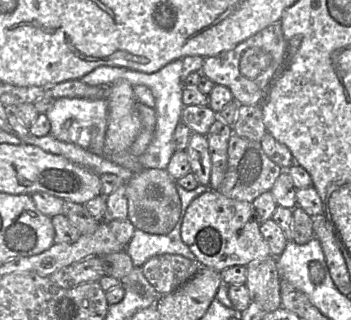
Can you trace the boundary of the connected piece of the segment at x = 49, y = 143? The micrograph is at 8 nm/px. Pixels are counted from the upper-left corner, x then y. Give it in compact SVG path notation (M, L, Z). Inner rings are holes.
M29 134L22 138L22 144L34 145L48 153L62 156L99 176L105 173L115 174L126 183L133 174L131 170L117 165L103 156L91 153L76 144L57 140L51 134L42 137Z

